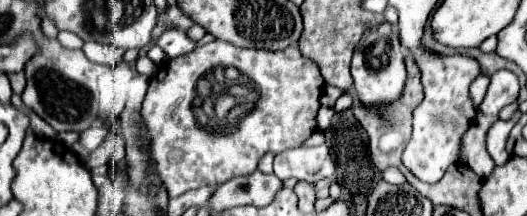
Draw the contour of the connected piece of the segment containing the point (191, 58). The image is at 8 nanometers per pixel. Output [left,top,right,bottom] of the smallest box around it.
[142,41,324,197]

